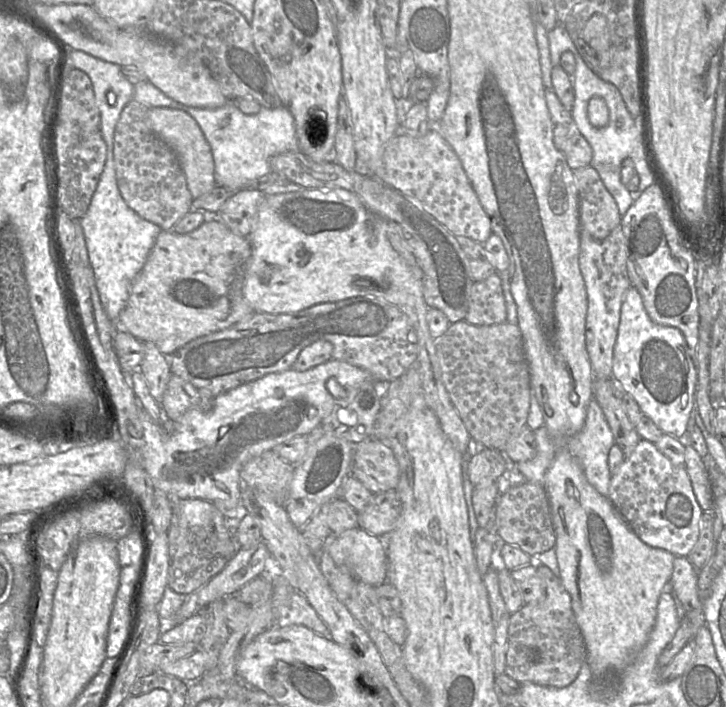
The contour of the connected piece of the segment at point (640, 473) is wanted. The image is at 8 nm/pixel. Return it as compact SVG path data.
M640 439L633 452L625 457L611 475L607 497L638 538L651 547L685 557L698 541L703 510L696 500L685 466L672 464L652 442Z

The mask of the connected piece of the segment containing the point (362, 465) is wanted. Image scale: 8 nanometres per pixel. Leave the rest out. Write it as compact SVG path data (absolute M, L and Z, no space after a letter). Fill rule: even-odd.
M369 438L355 446L351 475L377 494L397 488L400 468L393 451L384 442Z

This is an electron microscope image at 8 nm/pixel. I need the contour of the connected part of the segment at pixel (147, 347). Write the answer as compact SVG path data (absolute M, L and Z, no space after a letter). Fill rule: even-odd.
M153 342L143 343L144 356L140 364L140 372L148 385L151 395L160 404L172 375L169 357L162 354Z

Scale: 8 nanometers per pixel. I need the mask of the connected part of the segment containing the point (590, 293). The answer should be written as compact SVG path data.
M621 225L605 239L596 240L581 233L579 268L587 293L585 343L595 378L612 377L614 346L620 323L621 306L631 287L627 270L627 247Z

